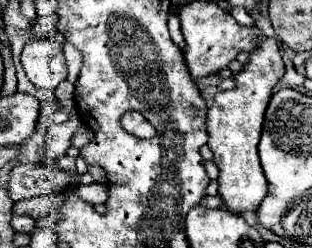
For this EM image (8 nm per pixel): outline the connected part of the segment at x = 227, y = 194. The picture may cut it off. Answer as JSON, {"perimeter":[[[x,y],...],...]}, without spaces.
{"perimeter":[[[259,35],[259,47],[249,53],[249,61],[235,75],[235,89],[219,91],[213,97],[213,105],[207,113],[209,147],[213,149],[213,161],[219,167],[219,195],[229,211],[257,209],[267,193],[267,181],[259,163],[257,143],[261,139],[263,119],[273,89],[285,73],[279,43],[271,37]]]}

